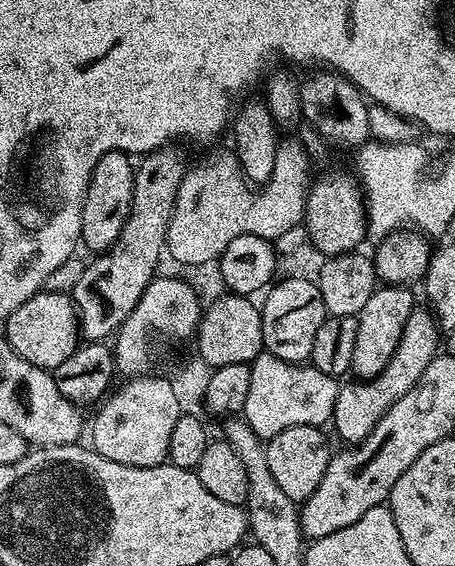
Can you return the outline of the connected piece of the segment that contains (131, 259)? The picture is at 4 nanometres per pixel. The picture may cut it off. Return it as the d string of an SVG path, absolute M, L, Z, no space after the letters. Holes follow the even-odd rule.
M166 146L146 152L133 169L131 210L119 238L107 252L86 263L83 274L72 288L73 305L77 307L79 332L86 341L105 342L116 333L139 302L143 290L158 275L157 263L166 251L167 230L175 210L181 180L187 163L180 147ZM141 160L141 161L140 161ZM109 336L109 337L108 337Z

